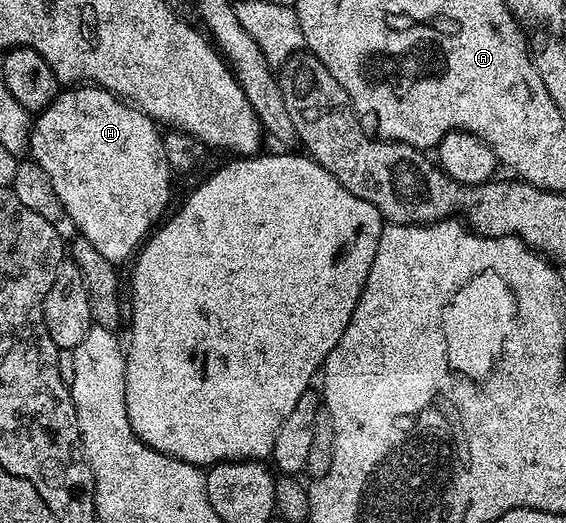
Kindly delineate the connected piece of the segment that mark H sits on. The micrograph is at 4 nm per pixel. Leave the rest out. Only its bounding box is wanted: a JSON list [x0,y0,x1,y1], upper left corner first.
[28,87,174,263]

